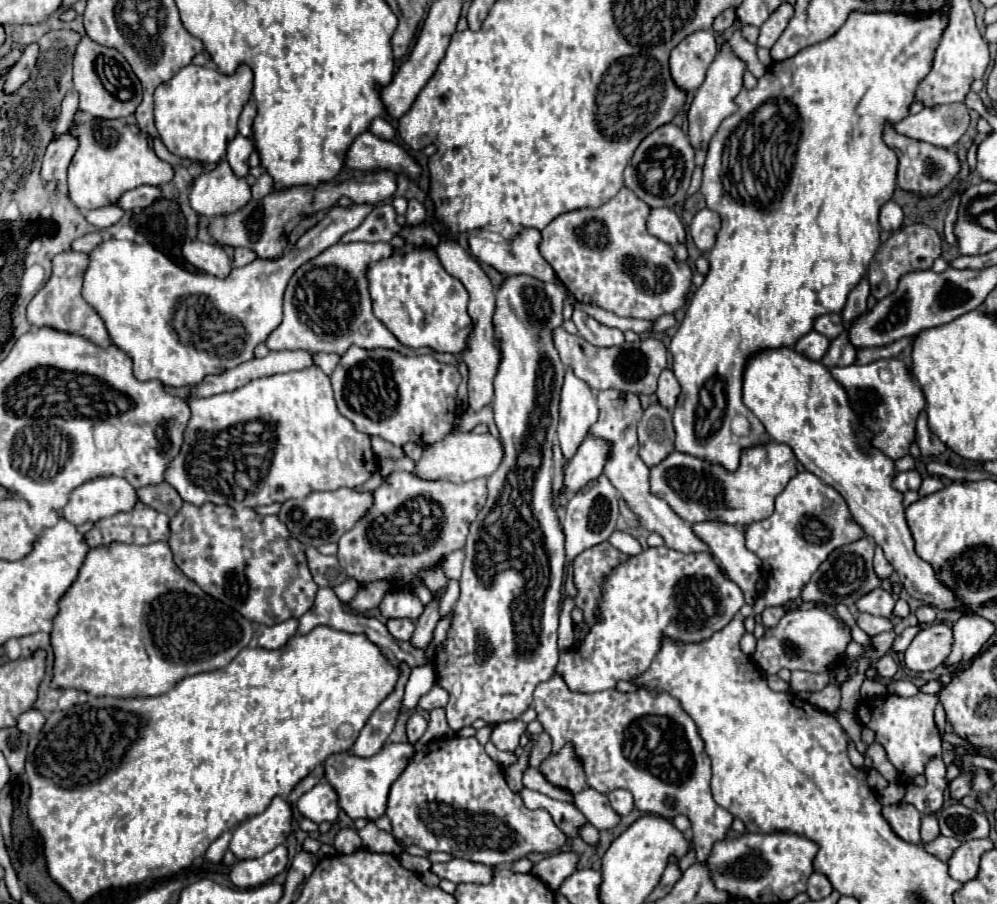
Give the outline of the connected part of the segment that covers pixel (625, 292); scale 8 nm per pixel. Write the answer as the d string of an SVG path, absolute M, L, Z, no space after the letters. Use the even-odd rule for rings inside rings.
M622 187L616 197L606 201L602 207L584 207L558 215L550 225L542 229L540 253L552 265L558 279L580 303L592 303L620 317L636 317L654 321L664 313L674 313L686 303L686 295L692 285L692 269L688 263L678 263L674 249L668 243L646 233L646 217L650 207L634 195L628 187Z

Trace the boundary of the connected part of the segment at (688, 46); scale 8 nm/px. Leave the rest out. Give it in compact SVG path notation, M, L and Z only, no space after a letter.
M710 31L690 33L670 53L670 73L674 83L686 93L696 91L716 53L718 47Z

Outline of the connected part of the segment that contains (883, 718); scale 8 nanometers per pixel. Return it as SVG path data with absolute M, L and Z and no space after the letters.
M918 693L914 697L898 697L898 695L886 695L876 699L866 699L858 705L858 719L864 727L870 727L876 731L876 741L884 745L890 763L898 769L898 779L902 783L910 783L914 775L920 775L924 771L924 763L930 757L940 755L940 733L934 723L934 709L938 705L938 695Z

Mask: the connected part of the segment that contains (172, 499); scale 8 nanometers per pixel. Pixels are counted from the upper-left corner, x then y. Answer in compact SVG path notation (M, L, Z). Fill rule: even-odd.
M162 481L158 485L138 489L138 499L142 503L146 503L148 507L152 507L156 511L162 511L162 513L166 513L170 517L174 517L182 507L180 495L166 481Z

